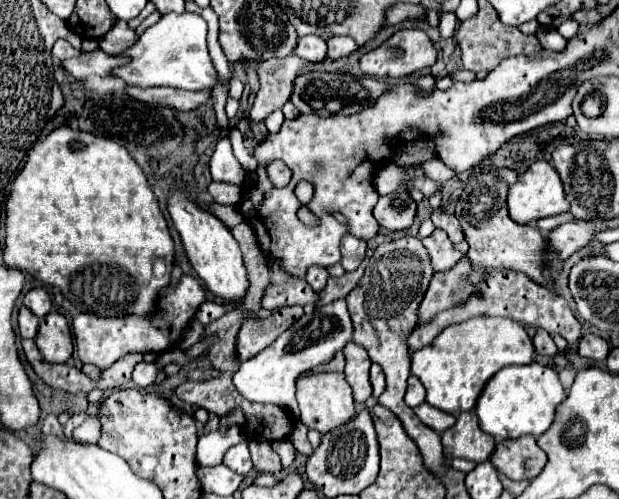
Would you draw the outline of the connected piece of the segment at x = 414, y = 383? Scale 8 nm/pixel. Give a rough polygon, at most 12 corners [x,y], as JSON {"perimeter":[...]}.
{"perimeter":[[415,375],[409,377],[405,403],[417,407],[425,401],[425,389]]}

